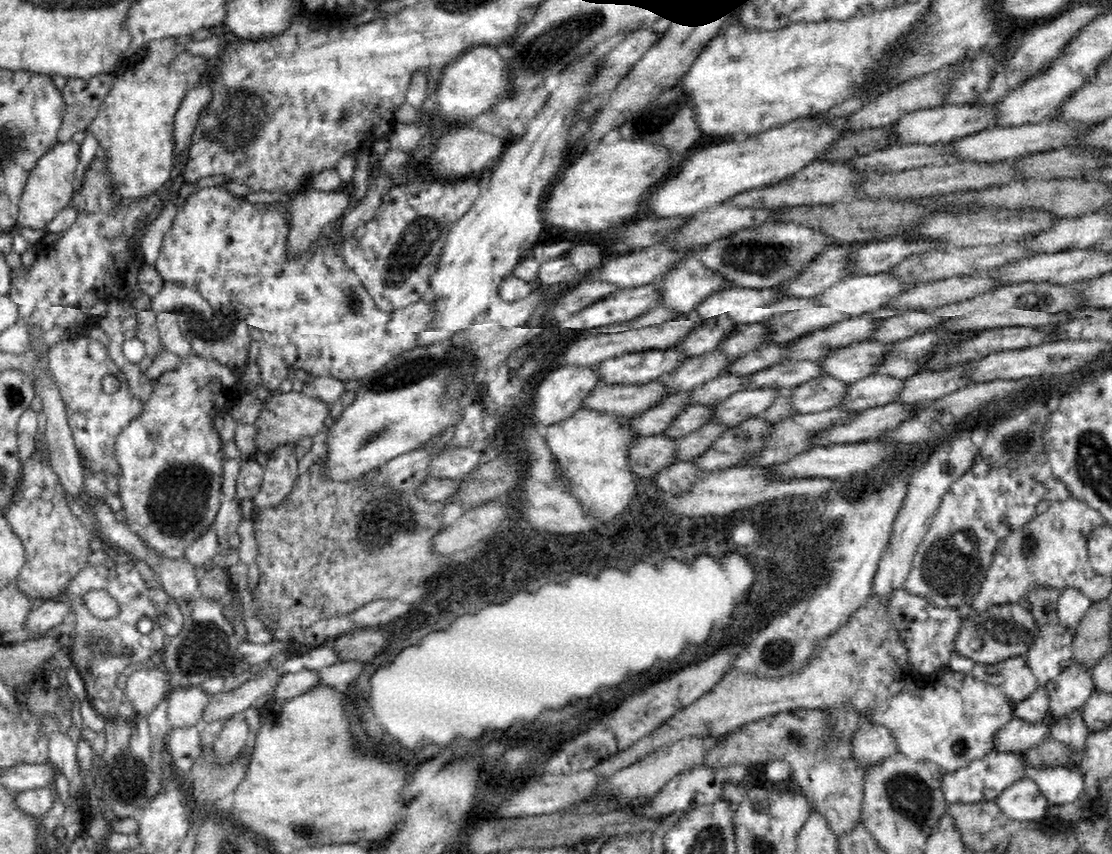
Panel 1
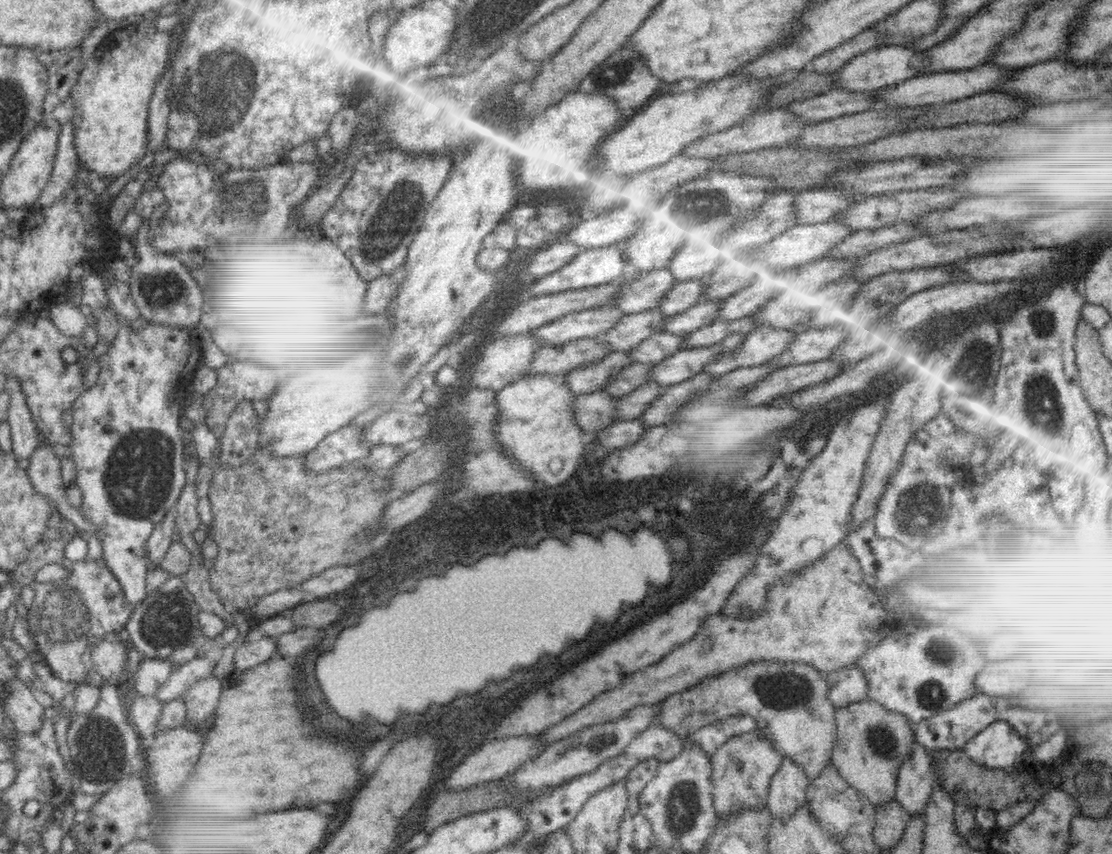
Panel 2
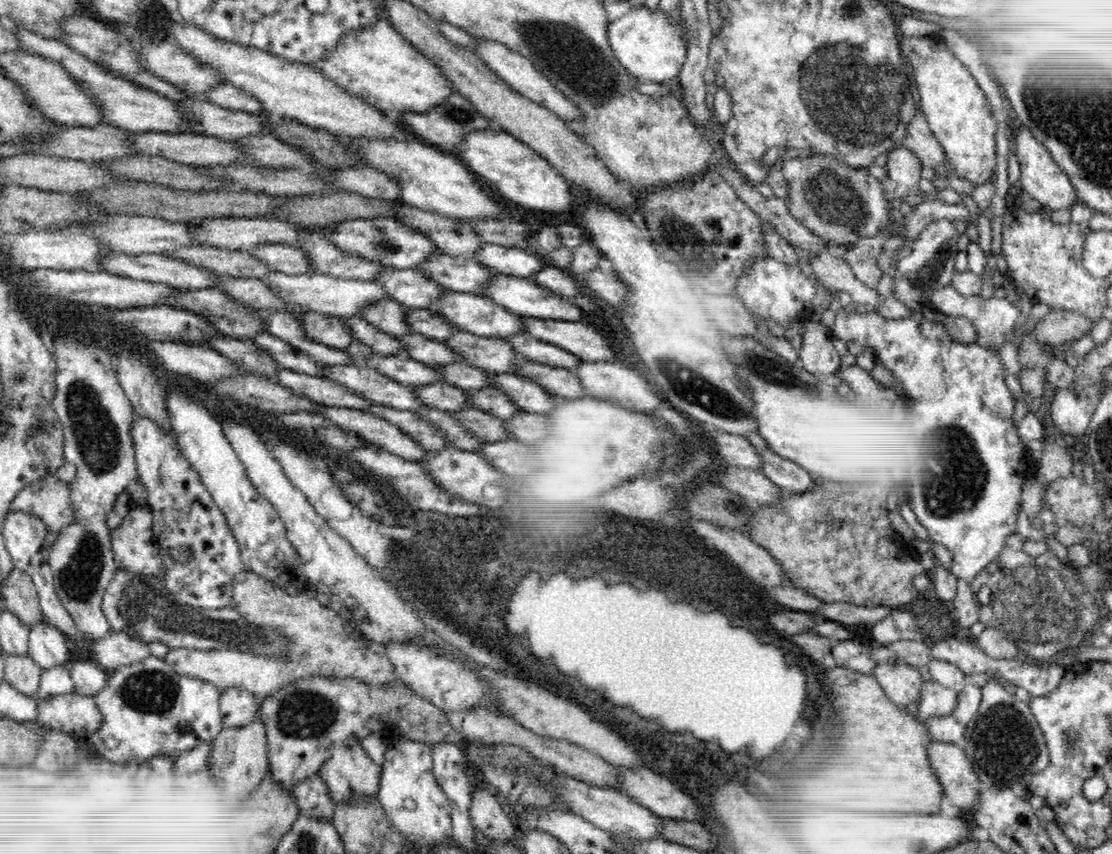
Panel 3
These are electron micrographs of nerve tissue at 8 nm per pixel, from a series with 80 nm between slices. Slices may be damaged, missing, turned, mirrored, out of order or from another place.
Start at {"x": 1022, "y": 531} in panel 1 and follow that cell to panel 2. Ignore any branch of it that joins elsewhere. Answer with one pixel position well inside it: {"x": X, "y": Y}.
{"x": 1018, "y": 490}

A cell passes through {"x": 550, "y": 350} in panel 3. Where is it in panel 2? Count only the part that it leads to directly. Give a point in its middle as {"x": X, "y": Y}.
{"x": 590, "y": 323}

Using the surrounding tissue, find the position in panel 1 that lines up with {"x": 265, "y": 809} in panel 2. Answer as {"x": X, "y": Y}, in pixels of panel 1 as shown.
{"x": 291, "y": 841}

